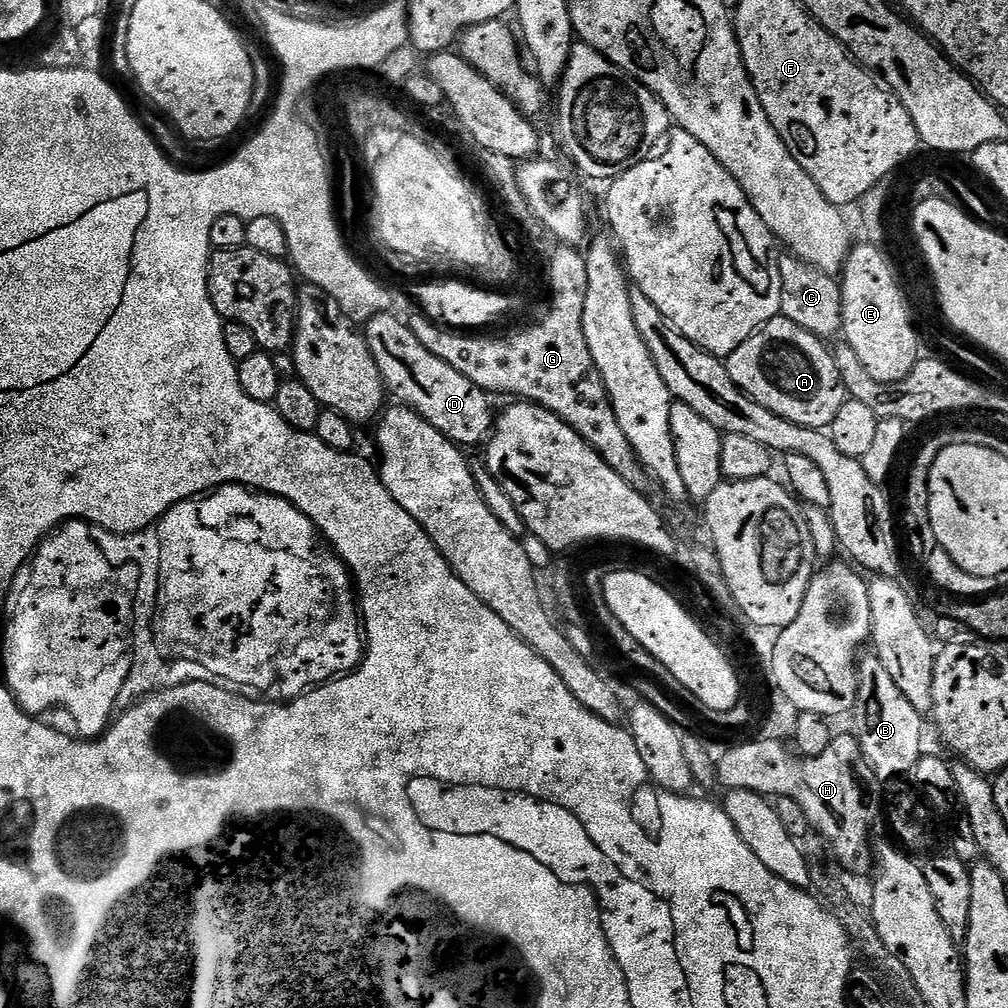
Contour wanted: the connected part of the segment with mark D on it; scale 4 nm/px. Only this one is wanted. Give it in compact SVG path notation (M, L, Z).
M385 314L376 316L366 324L368 349L374 354L376 365L384 375L385 385L396 391L397 401L403 402L413 412L419 412L423 420L428 420L447 440L457 446L480 444L493 435L494 412L489 393L472 384L470 378L458 374L454 366L442 362L408 329L403 319Z

